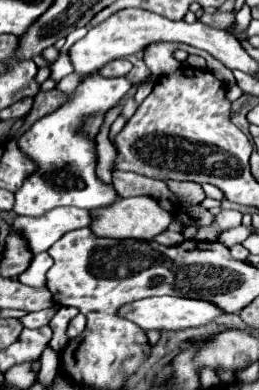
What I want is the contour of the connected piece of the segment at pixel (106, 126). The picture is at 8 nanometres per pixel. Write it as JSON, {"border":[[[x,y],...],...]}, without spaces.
{"border":[[[133,85],[133,89],[130,89],[120,100],[119,107],[110,109],[104,118],[104,123],[101,126],[100,132],[96,137],[97,143],[97,155],[98,155],[98,162],[97,162],[97,176],[105,184],[110,184],[112,181],[112,171],[111,165],[116,157],[116,151],[113,145],[109,140],[109,132],[110,127],[115,121],[115,119],[121,114],[122,109],[127,102],[127,100],[134,96],[135,94],[135,87],[137,85]]]}

